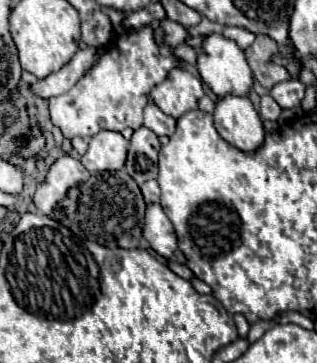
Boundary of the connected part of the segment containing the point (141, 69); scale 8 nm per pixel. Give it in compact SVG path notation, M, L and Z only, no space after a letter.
M150 27L120 35L106 47L104 57L100 57L100 61L68 93L48 99L52 123L60 127L68 139L76 135L84 139L94 137L104 129L138 129L142 125L142 109L148 103L148 93L156 83L164 81L168 71L176 65L178 61L174 57L160 55Z

